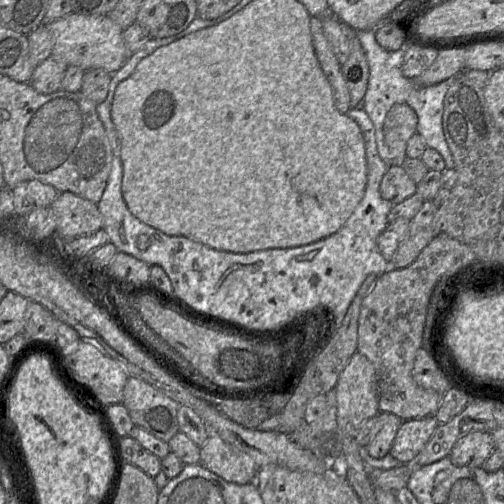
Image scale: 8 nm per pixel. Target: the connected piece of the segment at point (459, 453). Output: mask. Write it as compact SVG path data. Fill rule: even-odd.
M476 431L459 438L449 457L456 466L481 467L494 449L491 432Z

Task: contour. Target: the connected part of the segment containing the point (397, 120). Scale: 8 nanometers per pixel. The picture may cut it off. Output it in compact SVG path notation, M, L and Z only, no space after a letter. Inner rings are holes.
M396 104L385 117L384 138L389 148L389 166L402 166L409 139L417 133L417 115L407 104Z

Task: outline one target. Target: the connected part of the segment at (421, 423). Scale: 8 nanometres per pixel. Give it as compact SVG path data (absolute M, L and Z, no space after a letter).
M435 416L403 420L389 453L400 464L412 463L429 442L438 425Z

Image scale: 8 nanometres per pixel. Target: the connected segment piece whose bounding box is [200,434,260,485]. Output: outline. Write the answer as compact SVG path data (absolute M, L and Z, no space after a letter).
M210 434L200 450L200 464L227 482L251 483L260 468L243 451L232 447L217 434Z

